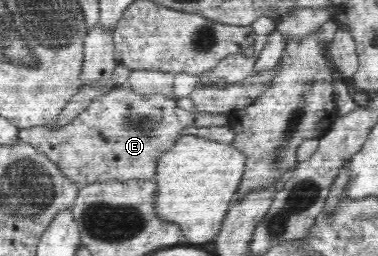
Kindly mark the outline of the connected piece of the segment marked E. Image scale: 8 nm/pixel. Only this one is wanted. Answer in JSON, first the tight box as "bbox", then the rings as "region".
{"bbox":[18,86,231,188],"region":[[[116,86],[93,101],[68,125],[61,128],[45,126],[20,129],[18,137],[35,145],[49,160],[60,166],[61,172],[82,188],[107,179],[151,180],[157,173],[157,161],[171,149],[186,129],[228,126],[231,119],[223,113],[185,112],[173,98],[161,93],[137,93],[131,86]]]}

